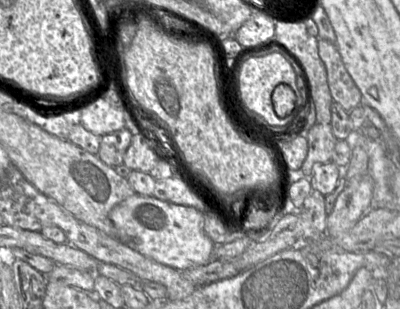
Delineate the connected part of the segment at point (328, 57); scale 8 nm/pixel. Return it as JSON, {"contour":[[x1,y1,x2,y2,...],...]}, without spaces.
{"contour":[[318,38,318,54,323,61,333,101,350,112,362,104,362,94,346,70,337,46]]}

